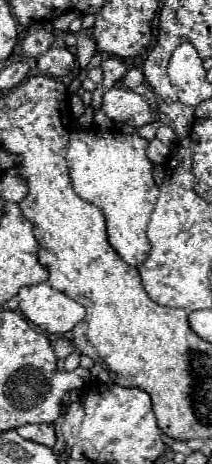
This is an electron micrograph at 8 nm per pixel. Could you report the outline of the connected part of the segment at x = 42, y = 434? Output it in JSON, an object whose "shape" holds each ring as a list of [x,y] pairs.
{"shape":[[[23,424],[17,428],[17,434],[25,440],[39,442],[39,444],[45,444],[49,448],[53,448],[57,442],[55,424]]]}

